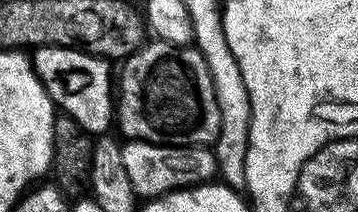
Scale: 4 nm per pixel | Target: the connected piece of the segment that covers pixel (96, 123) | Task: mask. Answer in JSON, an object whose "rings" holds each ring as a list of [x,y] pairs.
{"rings":[[[39,46],[32,51],[31,61],[33,69],[41,78],[45,91],[53,99],[54,107],[61,106],[66,115],[81,125],[81,129],[90,136],[104,135],[115,122],[115,82],[109,79],[110,63],[104,58],[98,58],[96,54],[86,52],[81,48],[71,46]]]}

